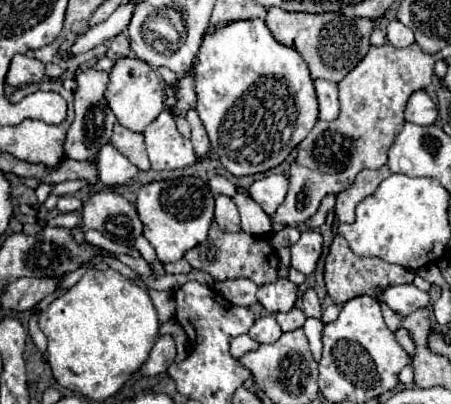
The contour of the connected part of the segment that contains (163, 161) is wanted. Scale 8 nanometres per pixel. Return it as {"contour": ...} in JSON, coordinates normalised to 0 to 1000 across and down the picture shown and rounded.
{"contour":[[[370,272],[322,317],[317,337],[339,421],[388,421],[437,401],[424,351],[397,332],[388,297]]]}

